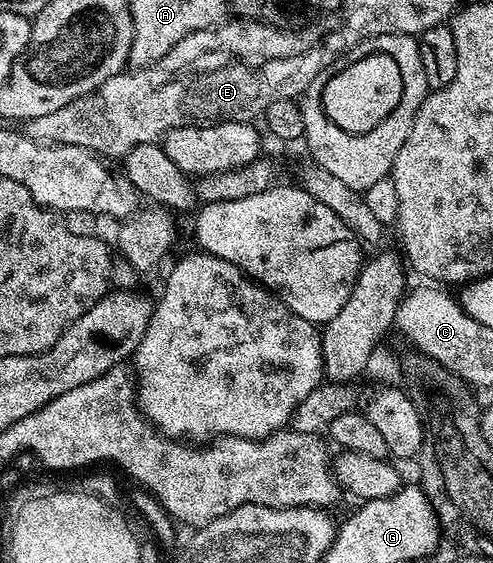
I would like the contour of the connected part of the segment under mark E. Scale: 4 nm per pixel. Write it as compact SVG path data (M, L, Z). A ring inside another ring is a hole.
M218 25L211 26L209 30L201 30L200 32L192 32L188 36L184 36L184 40L180 40L180 44L176 44L172 48L172 52L168 52L164 56L160 56L160 60L156 60L156 64L151 66L140 66L137 68L127 69L125 72L112 76L108 80L104 80L104 84L100 84L100 88L96 88L92 92L88 92L84 96L80 96L76 100L72 100L72 104L64 104L64 108L60 108L57 112L48 112L48 116L36 116L32 121L25 123L24 133L27 138L31 138L33 142L45 144L48 146L79 146L85 150L90 150L93 154L101 156L103 159L111 160L117 158L122 160L126 154L132 152L137 145L148 144L149 142L157 143L166 137L168 132L172 132L181 126L213 126L216 122L248 122L253 123L254 117L265 115L268 108L268 100L274 96L274 92L280 90L280 84L276 82L276 78L272 78L270 70L260 70L256 76L250 74L250 64L242 64L242 50L234 50L232 46L228 46L228 42L222 44Z

